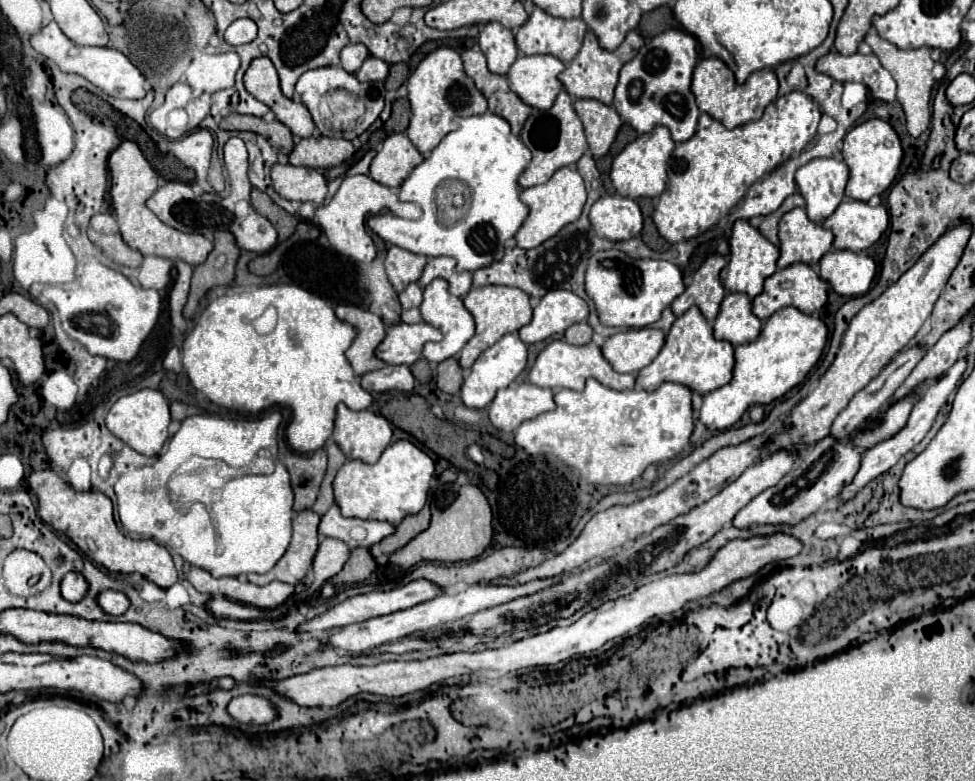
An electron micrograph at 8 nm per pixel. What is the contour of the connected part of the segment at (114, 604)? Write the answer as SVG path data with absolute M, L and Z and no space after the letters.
M103 591L99 593L97 603L109 615L123 615L129 609L129 599L121 591Z

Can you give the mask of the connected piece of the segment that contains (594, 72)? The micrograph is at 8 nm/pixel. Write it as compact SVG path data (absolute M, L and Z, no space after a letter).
M587 31L585 35L585 41L583 41L583 47L581 51L577 53L577 57L571 61L571 65L565 67L565 71L559 75L565 91L571 95L571 97L583 97L583 99L597 99L605 105L611 105L613 101L613 91L615 91L615 85L617 85L617 75L619 75L619 69L631 61L631 57L639 51L639 47L643 45L643 37L639 35L639 31L629 31L625 41L615 49L615 51L607 51L599 45L597 41L597 35L593 31Z

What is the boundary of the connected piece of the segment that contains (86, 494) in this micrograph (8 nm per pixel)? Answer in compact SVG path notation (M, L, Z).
M37 471L29 477L29 485L37 495L39 517L55 531L65 533L86 557L111 573L141 573L159 587L171 587L177 581L177 571L171 553L153 539L129 539L125 537L113 519L113 503L99 491L75 491L55 471Z

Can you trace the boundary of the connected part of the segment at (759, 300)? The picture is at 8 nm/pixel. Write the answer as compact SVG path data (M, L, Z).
M795 263L795 265L789 265L789 267L781 269L781 271L775 271L771 277L765 279L763 293L753 299L753 313L761 321L765 321L775 311L779 311L779 309L783 309L787 305L795 305L803 313L813 313L813 311L817 311L817 309L821 309L825 305L827 289L829 289L829 283L825 279L821 279L809 265Z

